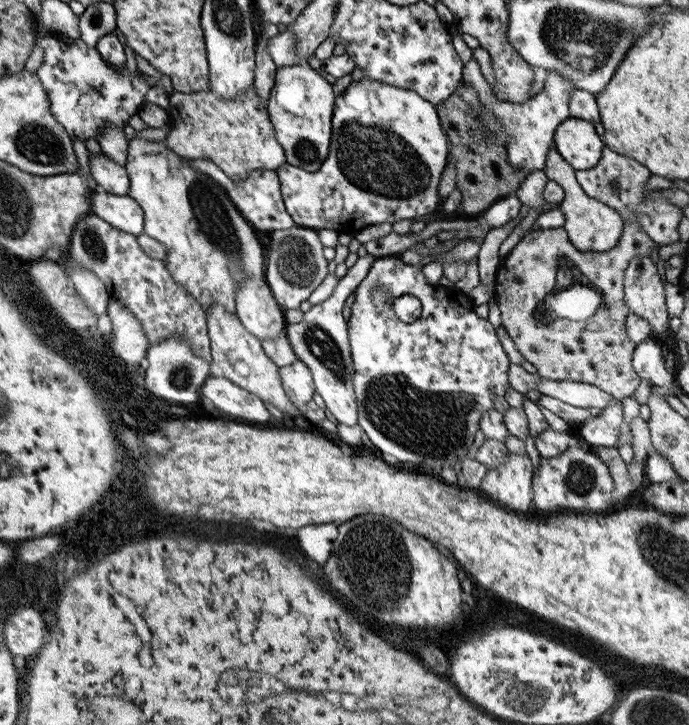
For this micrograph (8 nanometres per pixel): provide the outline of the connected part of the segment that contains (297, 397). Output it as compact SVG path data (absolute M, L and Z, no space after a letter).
M297 358L294 364L279 368L279 377L280 377L284 392L289 393L289 399L300 410L305 410L306 403L309 400L313 399L313 394L315 392L315 384L312 378L312 373L309 367L307 366L307 364Z

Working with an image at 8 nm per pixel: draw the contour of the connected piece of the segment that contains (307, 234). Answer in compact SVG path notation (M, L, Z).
M292 227L284 230L270 232L270 245L266 246L265 280L274 295L275 301L282 310L299 308L304 300L312 294L312 291L324 280L328 274L328 261L322 254L322 243L315 229L306 227Z

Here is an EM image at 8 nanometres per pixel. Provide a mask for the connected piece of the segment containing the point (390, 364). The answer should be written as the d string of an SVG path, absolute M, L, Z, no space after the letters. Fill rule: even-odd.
M396 254L374 259L366 278L361 280L359 287L354 291L354 303L352 308L350 308L350 318L348 318L348 334L354 369L353 389L357 402L357 424L366 432L373 446L378 448L389 460L399 462L400 464L410 462L414 466L426 464L426 468L434 468L437 472L443 466L453 467L458 460L461 462L462 459L470 456L470 448L474 444L474 436L476 436L476 430L479 428L481 416L488 411L496 410L494 403L492 403L492 398L494 396L504 398L506 388L512 388L510 383L508 383L508 373L506 373L509 360L502 348L502 343L498 339L498 335L496 335L496 327L488 319L478 317L478 314L474 311L476 306L472 301L468 298L467 293L464 293L456 286L431 285L425 279L424 273L418 265L406 264L400 255ZM406 294L418 298L420 303L422 303L422 312L417 321L402 322L394 312L395 300Z

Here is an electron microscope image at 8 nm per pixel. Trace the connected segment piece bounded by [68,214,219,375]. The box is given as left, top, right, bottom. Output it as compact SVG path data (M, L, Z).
M94 214L84 215L73 228L68 254L81 269L92 271L99 276L99 279L107 286L110 295L120 299L132 311L138 322L142 323L143 331L150 343L159 343L172 335L186 339L193 351L207 360L212 374L219 375L212 360L204 309L184 287L179 286L173 279L163 260L150 258L140 248L136 235L122 232Z

